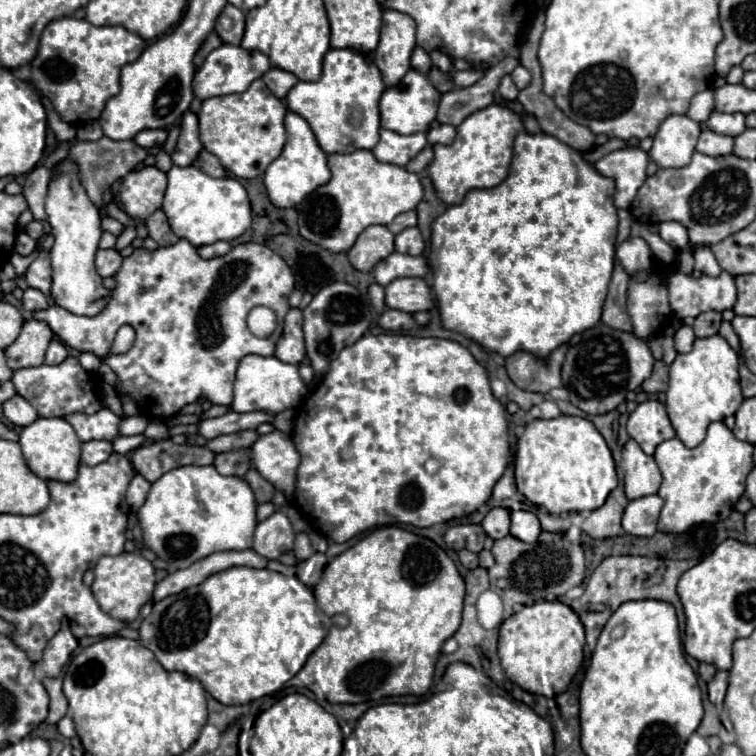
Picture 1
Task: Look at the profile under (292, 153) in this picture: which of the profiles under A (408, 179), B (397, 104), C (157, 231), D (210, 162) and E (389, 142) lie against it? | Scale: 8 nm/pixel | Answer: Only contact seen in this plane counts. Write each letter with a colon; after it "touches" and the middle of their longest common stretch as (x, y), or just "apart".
A: touches (319, 186)
B: apart
C: apart
D: apart
E: apart

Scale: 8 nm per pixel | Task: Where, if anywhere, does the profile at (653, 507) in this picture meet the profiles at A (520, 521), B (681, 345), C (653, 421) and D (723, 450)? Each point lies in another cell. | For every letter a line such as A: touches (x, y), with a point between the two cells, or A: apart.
A: apart
B: apart
C: apart
D: touches (660, 510)

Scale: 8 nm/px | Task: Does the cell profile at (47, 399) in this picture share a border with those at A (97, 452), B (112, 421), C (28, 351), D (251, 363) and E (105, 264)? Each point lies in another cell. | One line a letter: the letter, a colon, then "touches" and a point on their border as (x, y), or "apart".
A: apart
B: touches (84, 412)
C: touches (28, 366)
D: apart
E: apart

